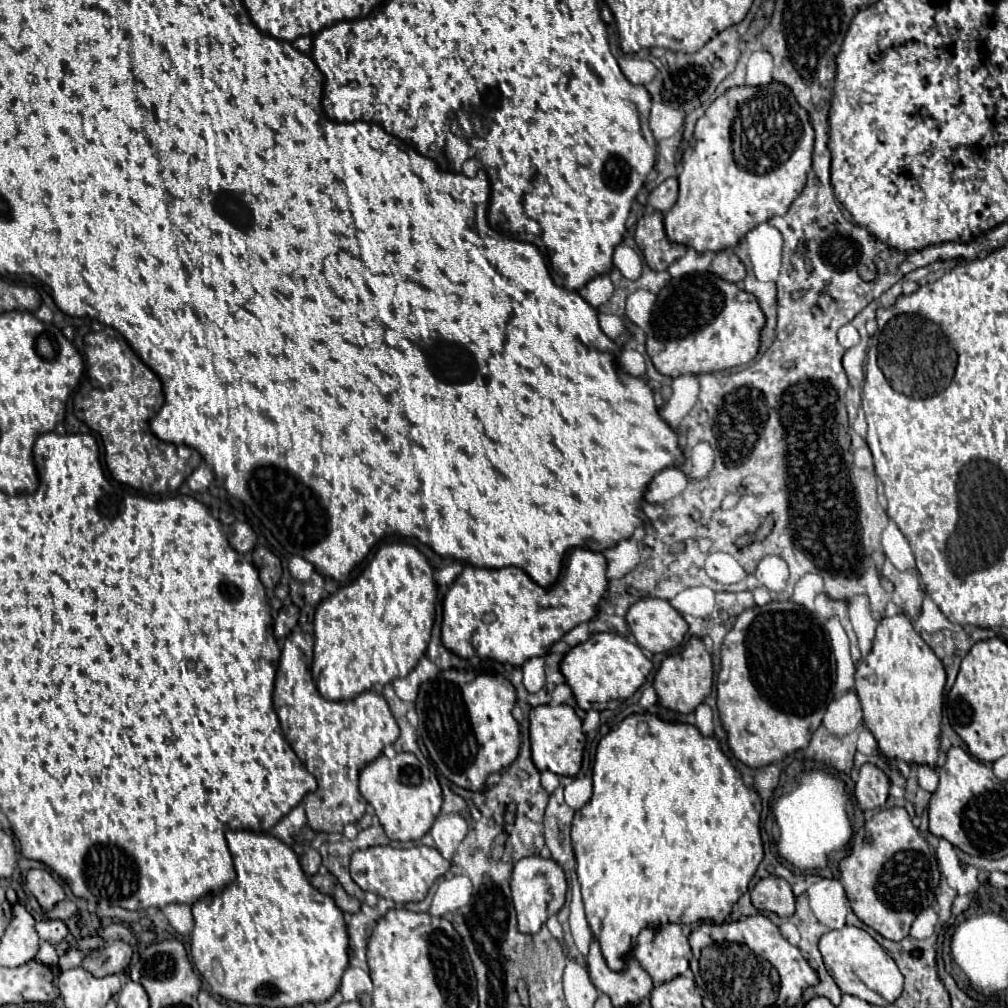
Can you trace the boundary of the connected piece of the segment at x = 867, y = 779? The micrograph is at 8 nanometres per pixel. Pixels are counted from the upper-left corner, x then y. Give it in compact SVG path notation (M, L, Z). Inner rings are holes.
M863 764L855 784L855 798L861 810L883 808L889 794L889 776L875 764Z

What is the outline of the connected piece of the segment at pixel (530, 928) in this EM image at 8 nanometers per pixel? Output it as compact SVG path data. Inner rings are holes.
M529 856L515 864L511 876L511 890L513 890L513 904L517 912L519 932L521 934L537 934L541 926L547 922L551 914L557 914L565 904L565 874L555 860L545 860L541 856Z

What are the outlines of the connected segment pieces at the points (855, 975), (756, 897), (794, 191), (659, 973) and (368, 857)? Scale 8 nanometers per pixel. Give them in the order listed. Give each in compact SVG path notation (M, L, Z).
M843 926L841 930L831 930L821 936L819 950L823 954L825 966L833 976L835 984L843 994L851 994L867 1000L869 1004L885 1006L893 1004L903 990L903 976L895 960L865 932L855 926Z
M777 876L759 880L751 892L751 902L757 910L775 912L783 918L789 918L795 912L795 896L791 884Z
M771 82L767 86L759 86L759 88L749 88L749 86L737 86L727 90L723 96L719 96L705 112L703 118L699 118L697 126L695 126L695 134L689 142L689 148L683 154L683 172L679 174L679 200L677 204L665 214L665 232L667 238L675 244L681 244L685 248L693 248L695 252L703 254L715 254L719 250L727 250L727 248L735 248L743 234L747 234L747 230L753 230L759 222L769 222L773 216L777 214L785 214L791 206L791 202L799 196L799 192L805 186L805 178L807 172L811 170L811 152L813 152L813 128L807 120L807 112L797 104L795 96L791 94L791 90L779 82Z
M667 922L661 928L647 926L641 930L635 958L649 972L653 982L661 984L685 974L691 960L691 948L681 926Z
M371 846L367 850L357 850L351 856L351 878L365 890L375 892L377 896L389 898L397 904L403 902L421 902L427 896L431 884L447 874L451 862L445 860L435 848L415 846L415 848L391 848L391 846Z

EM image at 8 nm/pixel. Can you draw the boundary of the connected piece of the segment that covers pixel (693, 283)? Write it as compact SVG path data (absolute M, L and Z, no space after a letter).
M695 272L683 278L673 278L657 296L657 310L651 316L651 330L647 332L647 354L653 366L665 376L683 374L709 374L729 370L751 362L759 350L759 330L765 324L765 316L753 294L739 290L735 284L721 280L709 272Z

